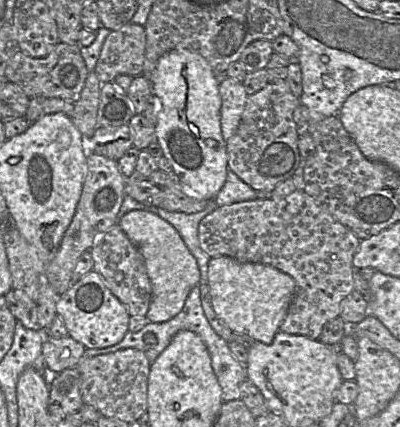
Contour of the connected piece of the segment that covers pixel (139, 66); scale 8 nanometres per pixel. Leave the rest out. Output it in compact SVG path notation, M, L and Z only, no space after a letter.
M129 22L108 34L94 71L102 84L119 75L142 75L145 51L145 26Z

